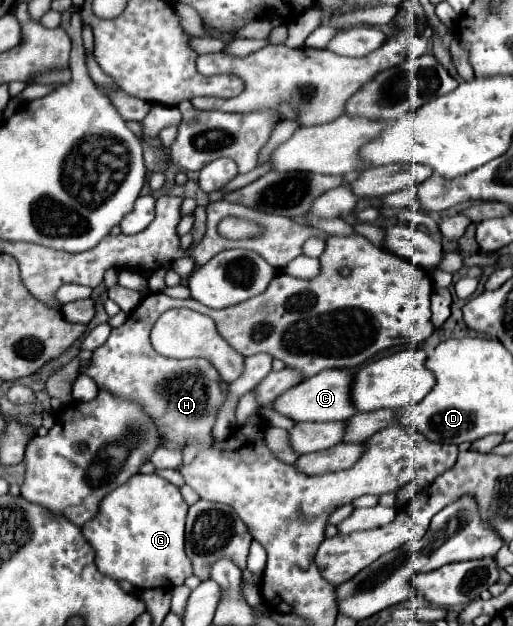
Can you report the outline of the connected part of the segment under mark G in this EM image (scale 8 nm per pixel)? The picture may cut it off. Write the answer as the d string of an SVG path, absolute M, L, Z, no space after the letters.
M135 474L131 480L109 492L93 520L81 532L95 550L95 564L101 574L127 580L135 588L175 588L193 574L185 554L187 504L177 486L157 474Z

